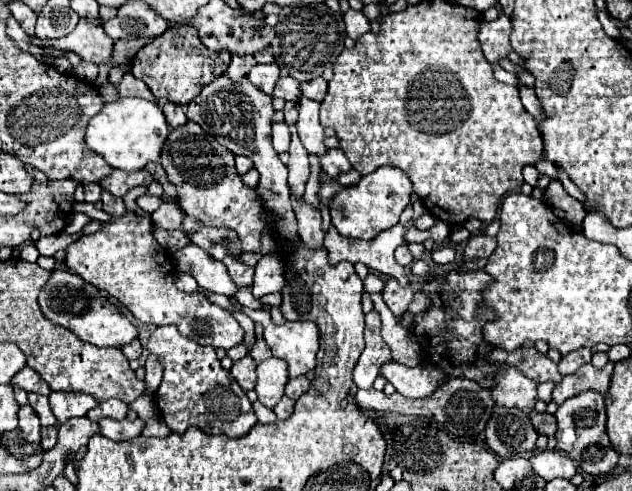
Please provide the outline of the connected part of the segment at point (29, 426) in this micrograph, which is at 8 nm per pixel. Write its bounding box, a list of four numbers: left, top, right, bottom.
[19,405,41,443]

